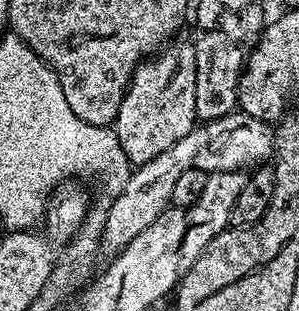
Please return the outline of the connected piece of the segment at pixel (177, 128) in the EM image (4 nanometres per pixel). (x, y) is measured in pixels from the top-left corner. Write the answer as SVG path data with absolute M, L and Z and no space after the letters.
M180 41L165 45L136 67L118 108L114 129L118 144L122 144L122 152L126 152L133 167L154 160L154 156L178 144L178 140L182 140L182 136L186 136L197 125L194 108L194 100L198 96L196 47L191 41Z

